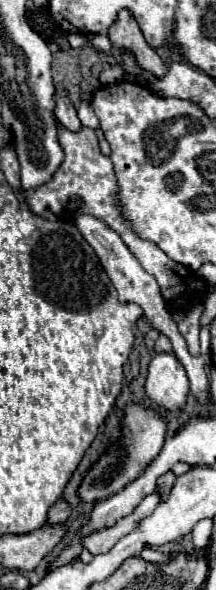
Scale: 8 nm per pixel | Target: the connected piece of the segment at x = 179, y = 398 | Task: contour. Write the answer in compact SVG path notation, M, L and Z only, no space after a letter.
M172 353L154 355L146 377L146 395L168 413L178 413L190 393L182 363Z

